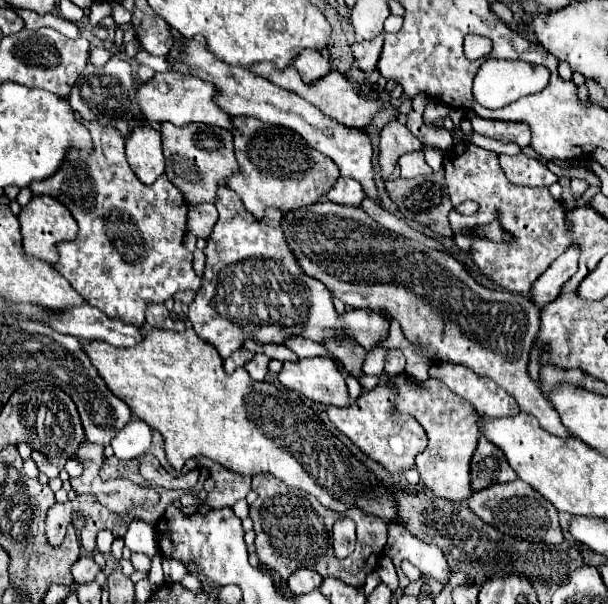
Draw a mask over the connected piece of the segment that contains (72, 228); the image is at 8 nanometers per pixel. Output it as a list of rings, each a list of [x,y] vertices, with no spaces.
[[[51,196],[31,198],[31,202],[21,208],[21,214],[17,218],[21,224],[21,234],[23,234],[23,250],[29,256],[35,256],[47,264],[55,264],[59,260],[57,244],[65,240],[75,240],[79,232],[79,226],[75,218],[71,216],[71,212]]]

